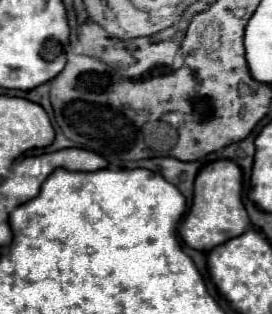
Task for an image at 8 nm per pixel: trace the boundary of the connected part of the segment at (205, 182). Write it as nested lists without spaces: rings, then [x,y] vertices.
[[[218,159],[214,163],[208,163],[206,167],[202,167],[202,171],[194,183],[192,207],[190,207],[188,215],[184,217],[180,231],[178,231],[188,247],[208,253],[214,247],[218,247],[220,243],[234,239],[236,235],[242,235],[248,229],[250,219],[240,201],[240,189],[242,189],[242,171],[234,161]]]

